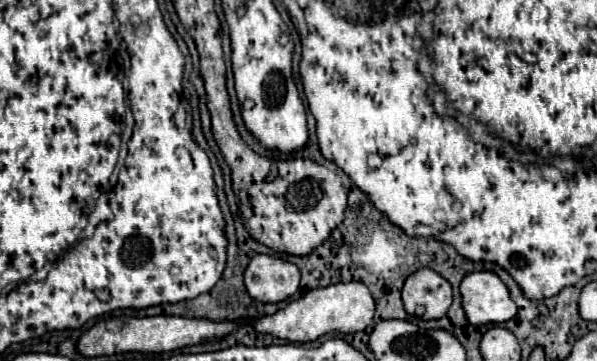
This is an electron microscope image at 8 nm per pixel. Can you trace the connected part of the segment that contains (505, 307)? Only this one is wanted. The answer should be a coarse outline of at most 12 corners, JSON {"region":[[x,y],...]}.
{"region":[[495,272],[461,282],[471,324],[507,322],[517,314]]}

